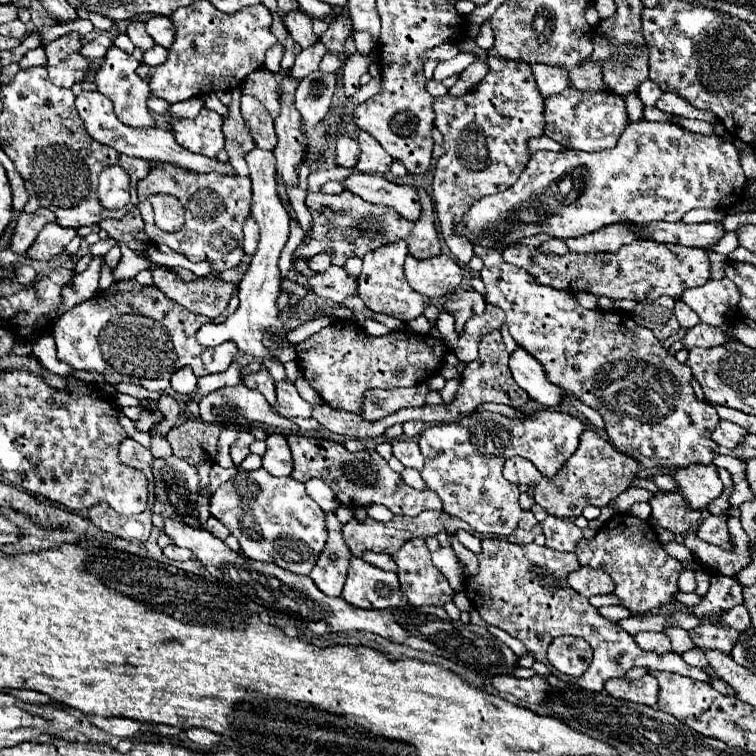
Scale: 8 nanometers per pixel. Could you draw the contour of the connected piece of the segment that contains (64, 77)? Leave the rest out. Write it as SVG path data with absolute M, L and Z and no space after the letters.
M79 33L63 35L45 45L47 51L47 71L49 79L57 83L57 87L71 89L75 83L83 83L89 69L91 59L81 55L83 37Z

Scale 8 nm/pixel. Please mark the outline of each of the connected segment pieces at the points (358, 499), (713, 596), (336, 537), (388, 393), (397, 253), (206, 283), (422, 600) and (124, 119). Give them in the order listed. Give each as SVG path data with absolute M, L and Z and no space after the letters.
M289 435L287 443L293 453L293 473L291 477L307 483L309 479L321 479L325 481L337 501L345 507L367 507L373 503L385 505L393 515L419 515L421 511L427 509L441 509L441 499L425 489L413 489L405 485L399 473L395 473L387 461L373 449L365 449L359 453L349 453L341 443L333 439L323 439L323 437L307 437L307 435Z
M711 577L711 587L707 595L701 597L701 601L693 607L687 607L687 613L695 617L707 617L707 615L721 615L725 609L725 603L731 603L731 609L735 605L743 603L743 587L733 577Z
M333 511L327 513L325 525L327 525L327 543L325 543L325 549L319 553L309 577L325 595L341 597L341 589L343 589L353 553L349 551L343 539L341 523Z
M437 374L409 389L369 389L363 395L361 417L365 421L379 421L403 407L423 407L427 393L431 389L440 391L445 383L446 380Z
M397 241L393 245L381 247L377 251L371 251L369 255L365 255L363 259L363 271L359 277L359 297L363 299L363 303L375 311L375 313L385 313L391 315L395 319L401 321L411 321L415 317L419 317L423 313L423 309L429 303L429 297L421 295L421 293L411 293L409 283L405 279L404 261L409 254L408 248L405 247L403 241Z
M151 265L151 273L157 289L161 289L169 299L209 319L217 319L225 311L229 299L235 295L237 289L235 283L207 277L185 283L175 271L163 265Z
M415 537L409 539L395 555L393 561L397 563L397 575L401 581L401 591L405 593L405 597L409 599L411 605L421 607L421 605L445 605L453 599L453 589L449 585L449 581L445 579L445 575L431 563L431 553L425 545L423 537Z
M113 45L107 51L105 61L95 75L95 83L97 83L97 89L113 101L115 113L121 123L125 123L129 127L155 127L155 119L147 109L147 97L151 95L151 91L149 91L149 85L135 73L137 67L139 67L139 61L133 55L121 51L119 47Z

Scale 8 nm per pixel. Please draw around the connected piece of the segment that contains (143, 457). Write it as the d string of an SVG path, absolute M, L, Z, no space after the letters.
M125 439L121 445L119 445L119 461L127 467L133 467L133 469L141 469L141 473L147 477L147 483L149 483L149 495L155 493L155 485L153 485L153 475L151 475L151 463L153 463L153 455L147 447L139 445L137 441L133 439Z

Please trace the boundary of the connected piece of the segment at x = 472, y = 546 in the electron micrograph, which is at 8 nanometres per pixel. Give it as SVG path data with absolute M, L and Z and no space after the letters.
M457 531L455 535L457 535L457 539L459 539L459 541L469 549L469 551L473 551L475 555L481 553L481 541L479 541L477 537L473 537L473 535L467 533L467 531Z

